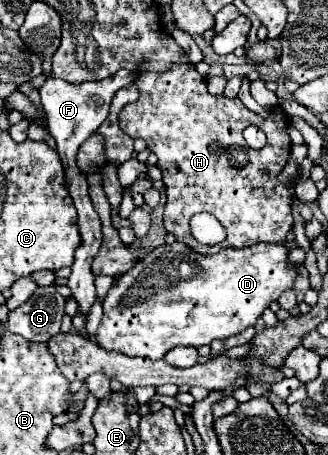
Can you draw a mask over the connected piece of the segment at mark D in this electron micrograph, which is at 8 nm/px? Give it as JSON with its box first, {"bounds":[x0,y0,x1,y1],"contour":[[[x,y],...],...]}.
{"bounds":[92,242,296,360],"contour":[[[174,242],[174,244],[162,244],[158,248],[154,248],[152,252],[148,252],[148,256],[144,256],[142,260],[136,262],[134,268],[130,268],[126,274],[118,276],[112,290],[108,290],[106,298],[104,298],[104,316],[102,316],[102,326],[98,326],[96,330],[96,336],[92,338],[96,344],[100,344],[104,350],[116,350],[116,352],[122,352],[126,356],[142,356],[142,358],[150,358],[150,360],[162,360],[164,354],[176,346],[204,346],[204,344],[210,344],[212,340],[216,338],[230,338],[238,332],[242,332],[244,328],[252,326],[256,322],[256,318],[284,292],[284,290],[290,290],[294,286],[294,278],[296,278],[296,270],[288,264],[288,250],[282,246],[282,244],[266,244],[266,242],[260,242],[260,244],[254,244],[254,246],[248,246],[248,248],[222,248],[220,254],[210,254],[210,256],[204,256],[204,254],[198,254],[196,250],[192,250],[188,244],[184,242]]]}

